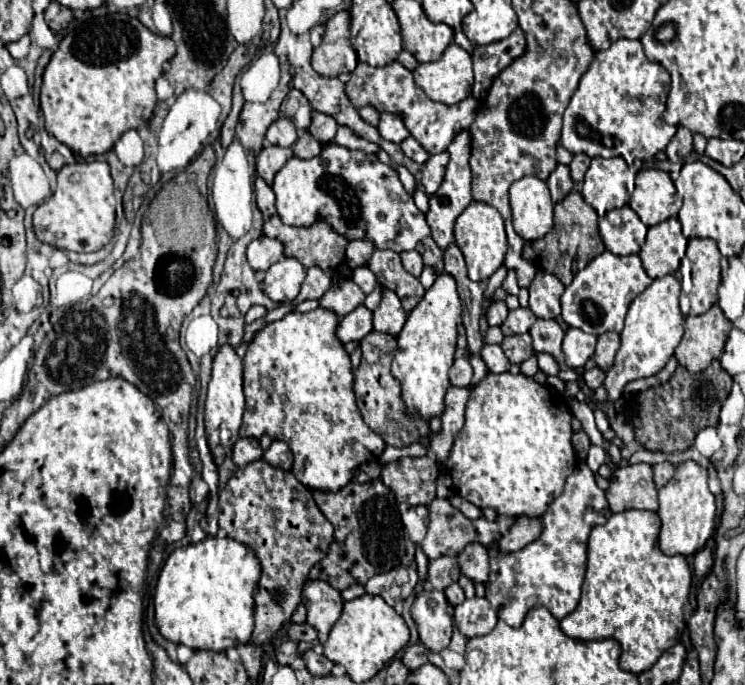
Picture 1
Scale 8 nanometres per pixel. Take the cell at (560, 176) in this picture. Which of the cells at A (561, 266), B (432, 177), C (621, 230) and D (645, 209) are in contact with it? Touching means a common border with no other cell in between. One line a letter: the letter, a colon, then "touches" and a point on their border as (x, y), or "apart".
A: touches (565, 195)
B: apart
C: apart
D: apart

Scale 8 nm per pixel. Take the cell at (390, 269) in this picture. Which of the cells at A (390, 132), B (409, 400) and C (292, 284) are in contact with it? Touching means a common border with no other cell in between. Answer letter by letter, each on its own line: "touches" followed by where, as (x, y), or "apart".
A: apart
B: touches (418, 302)
C: apart

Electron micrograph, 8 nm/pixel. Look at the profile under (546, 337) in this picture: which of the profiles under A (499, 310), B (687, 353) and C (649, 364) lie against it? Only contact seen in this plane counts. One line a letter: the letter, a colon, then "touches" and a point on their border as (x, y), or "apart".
A: apart
B: apart
C: apart

